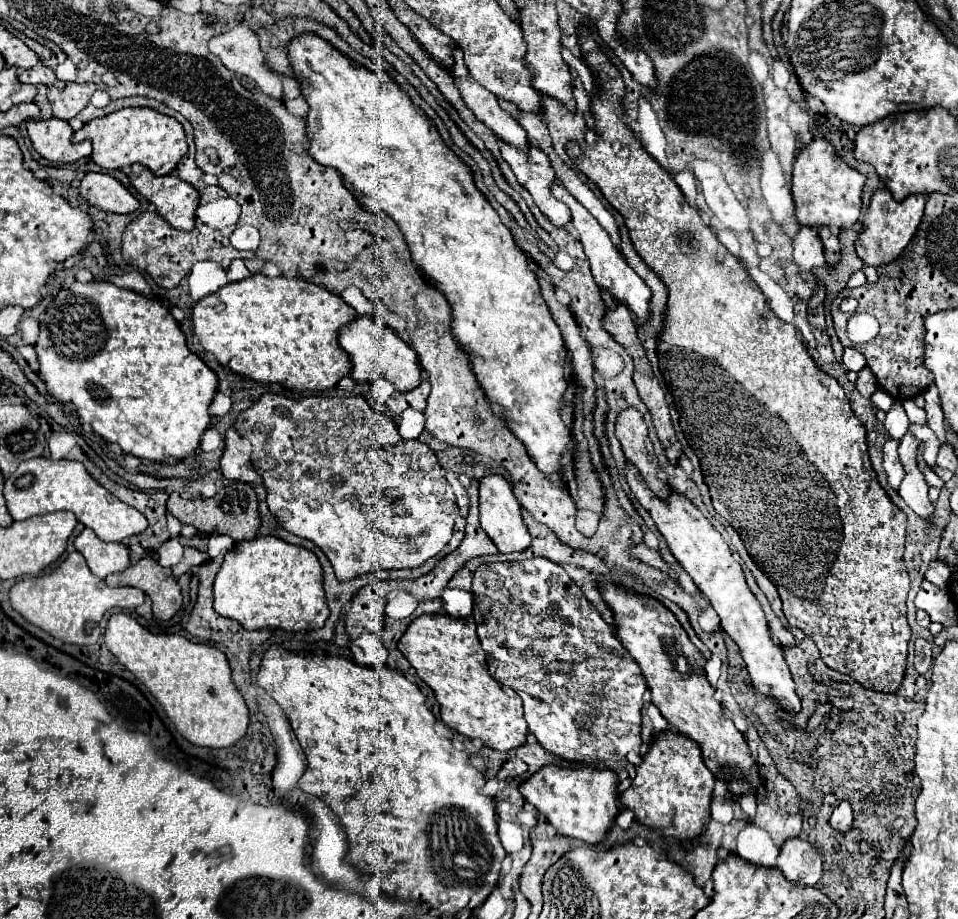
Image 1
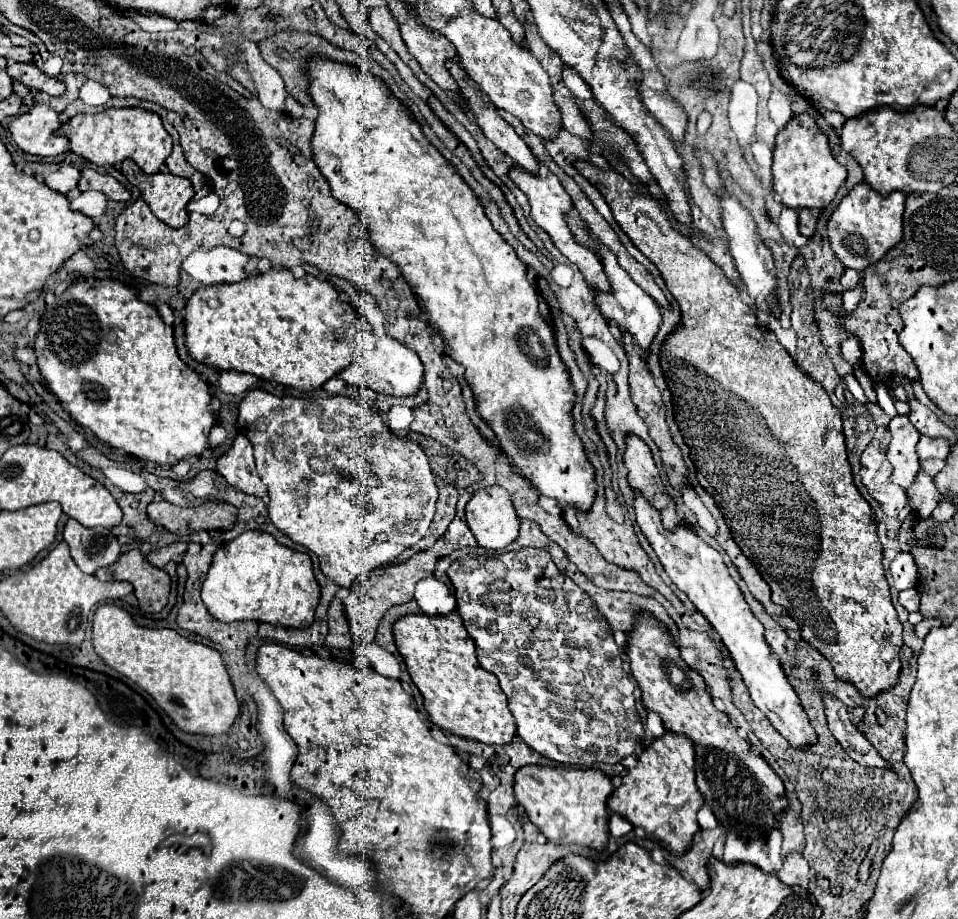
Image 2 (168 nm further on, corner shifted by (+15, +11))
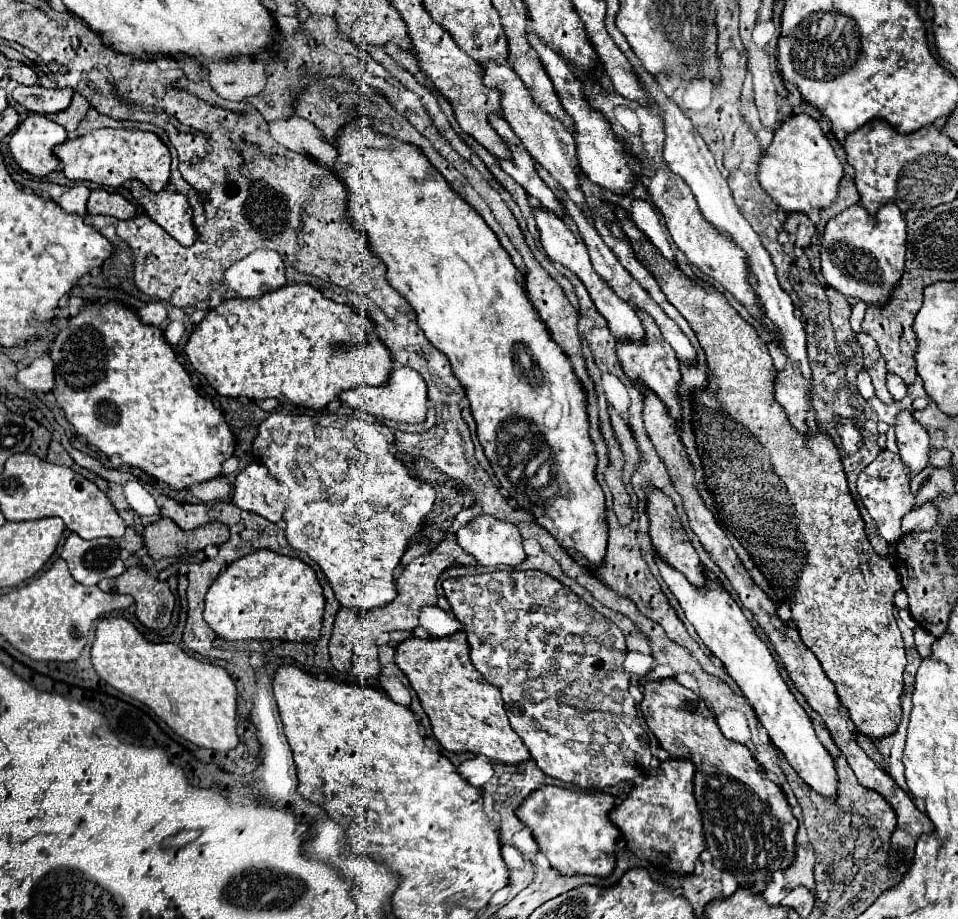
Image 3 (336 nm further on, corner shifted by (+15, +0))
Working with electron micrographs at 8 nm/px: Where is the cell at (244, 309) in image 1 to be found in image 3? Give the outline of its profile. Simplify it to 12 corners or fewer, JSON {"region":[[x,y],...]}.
{"region":[[298,283],[190,335],[222,397],[320,411],[386,385],[372,319]]}

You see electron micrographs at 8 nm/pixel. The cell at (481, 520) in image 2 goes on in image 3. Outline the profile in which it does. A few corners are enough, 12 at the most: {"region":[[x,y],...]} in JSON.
{"region":[[482,515],[456,543],[484,567],[526,559],[508,521]]}

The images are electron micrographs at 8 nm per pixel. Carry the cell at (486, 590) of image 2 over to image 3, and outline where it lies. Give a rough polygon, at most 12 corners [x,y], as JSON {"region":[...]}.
{"region":[[540,571],[446,579],[546,775],[650,771],[618,625]]}

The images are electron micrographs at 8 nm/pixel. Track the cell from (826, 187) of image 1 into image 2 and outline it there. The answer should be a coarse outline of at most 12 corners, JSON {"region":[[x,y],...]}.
{"region":[[808,114],[776,136],[774,192],[826,208],[846,180]]}

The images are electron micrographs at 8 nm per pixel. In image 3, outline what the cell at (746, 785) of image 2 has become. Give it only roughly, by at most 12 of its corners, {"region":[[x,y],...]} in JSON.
{"region":[[674,679],[640,709],[696,765],[714,865],[764,893],[796,853],[780,787]]}

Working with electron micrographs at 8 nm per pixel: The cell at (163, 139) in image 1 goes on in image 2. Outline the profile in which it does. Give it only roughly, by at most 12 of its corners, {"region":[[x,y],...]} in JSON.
{"region":[[144,108],[76,114],[60,126],[70,150],[106,166],[132,158],[146,174],[172,152]]}

